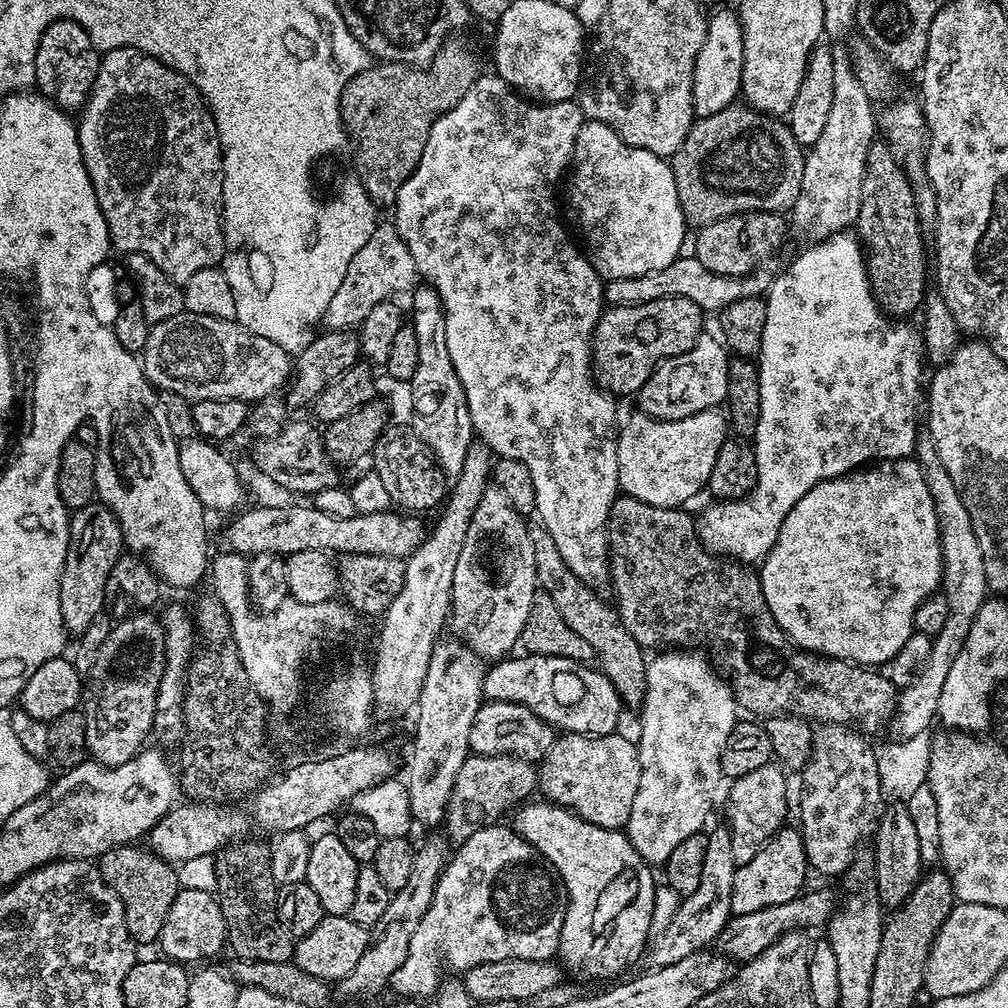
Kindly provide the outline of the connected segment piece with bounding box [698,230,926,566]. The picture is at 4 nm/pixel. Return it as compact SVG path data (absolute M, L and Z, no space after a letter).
M845 230L843 232L837 232L835 236L830 236L824 239L821 239L819 242L813 243L816 244L813 248L808 248L788 269L785 270L781 276L777 275L771 286L768 287L766 293L766 303L767 303L767 312L766 312L766 326L762 330L762 342L760 343L760 351L758 353L758 375L760 377L760 417L756 423L756 430L754 433L754 444L756 447L756 458L762 462L762 471L758 482L756 483L756 489L753 492L749 492L747 496L743 496L740 500L721 500L719 502L712 502L712 505L705 510L701 516L698 516L698 531L700 533L700 539L704 541L705 548L711 550L713 553L721 554L720 552L729 552L732 556L737 556L737 561L743 562L745 565L750 566L750 564L763 561L764 557L767 556L768 552L771 551L772 547L778 542L780 537L780 531L784 525L784 520L790 514L794 505L805 496L806 493L811 490L814 486L818 486L822 482L827 480L833 480L836 476L847 476L849 472L855 472L857 470L863 469L865 466L871 465L873 462L883 461L885 458L890 460L903 460L905 458L911 457L913 455L912 451L916 448L916 403L922 400L922 386L920 390L920 379L924 376L924 366L926 367L925 360L925 343L924 338L919 327L911 328L910 325L904 324L908 322L893 322L886 315L883 308L880 307L880 301L876 299L875 292L872 291L872 281L870 279L870 268L866 263L866 252L860 249L861 241L855 240L852 237L853 233L851 231Z

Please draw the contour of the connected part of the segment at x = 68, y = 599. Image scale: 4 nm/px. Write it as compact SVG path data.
M99 502L87 504L71 517L72 546L68 550L60 579L60 601L64 622L72 634L83 634L95 623L104 608L104 595L110 592L112 571L125 551L124 529L119 516Z

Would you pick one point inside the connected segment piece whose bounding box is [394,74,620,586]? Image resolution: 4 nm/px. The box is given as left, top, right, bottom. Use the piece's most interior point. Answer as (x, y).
(478, 215)

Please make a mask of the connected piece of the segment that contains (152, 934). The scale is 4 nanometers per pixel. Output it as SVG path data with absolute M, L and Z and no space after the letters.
M147 847L115 848L98 858L100 873L130 909L128 927L137 941L155 941L164 928L174 898L181 890L177 869Z

